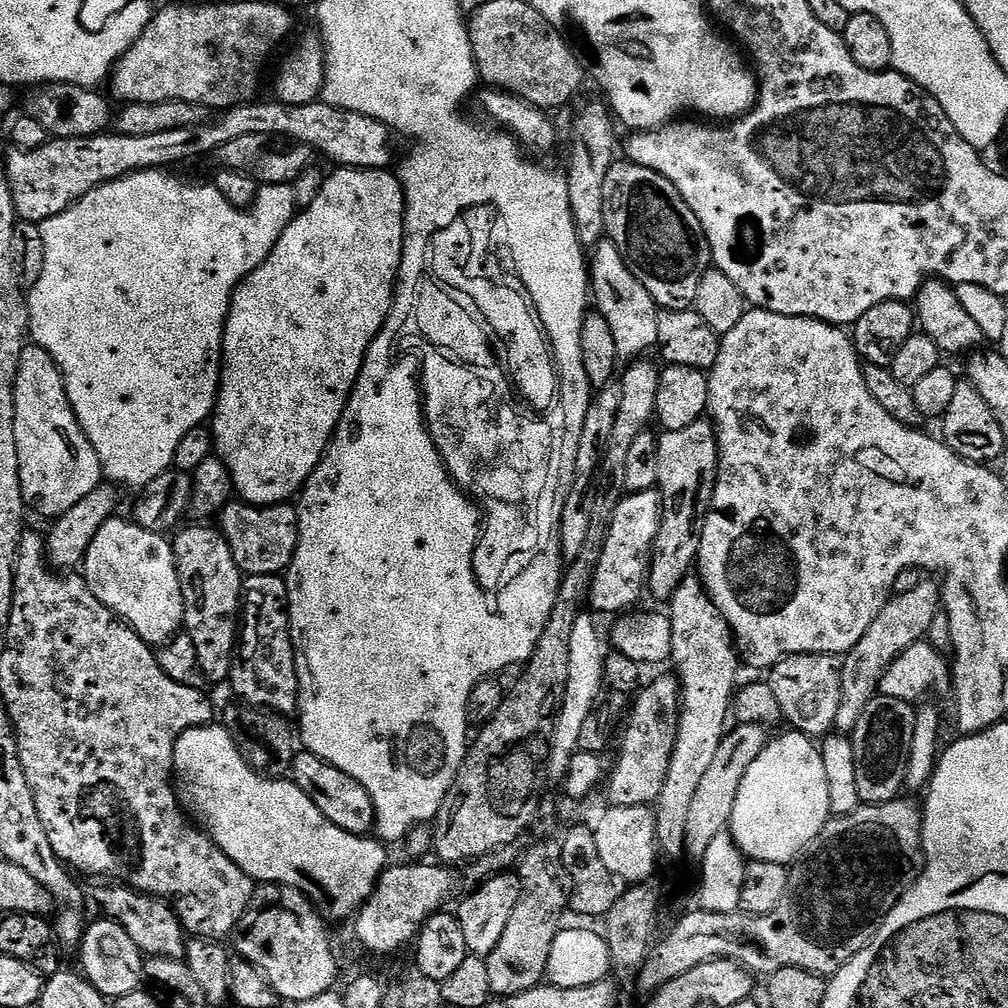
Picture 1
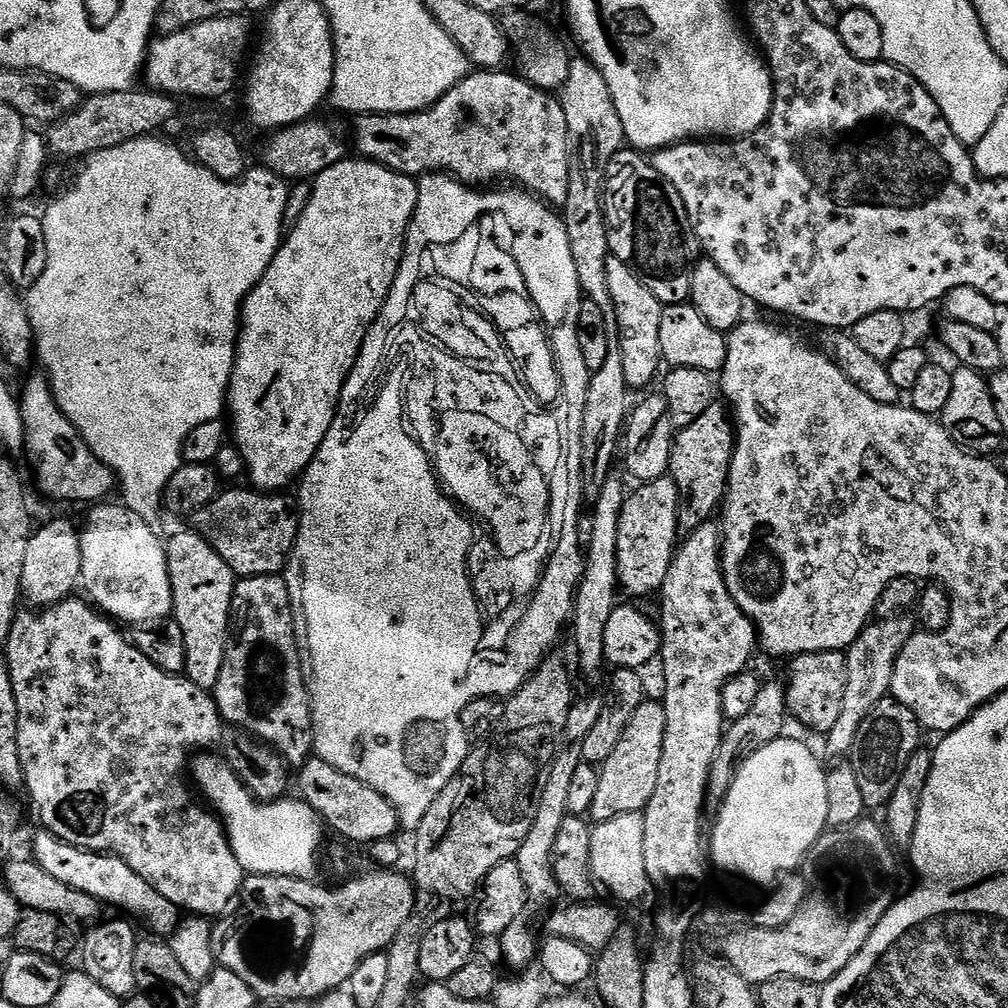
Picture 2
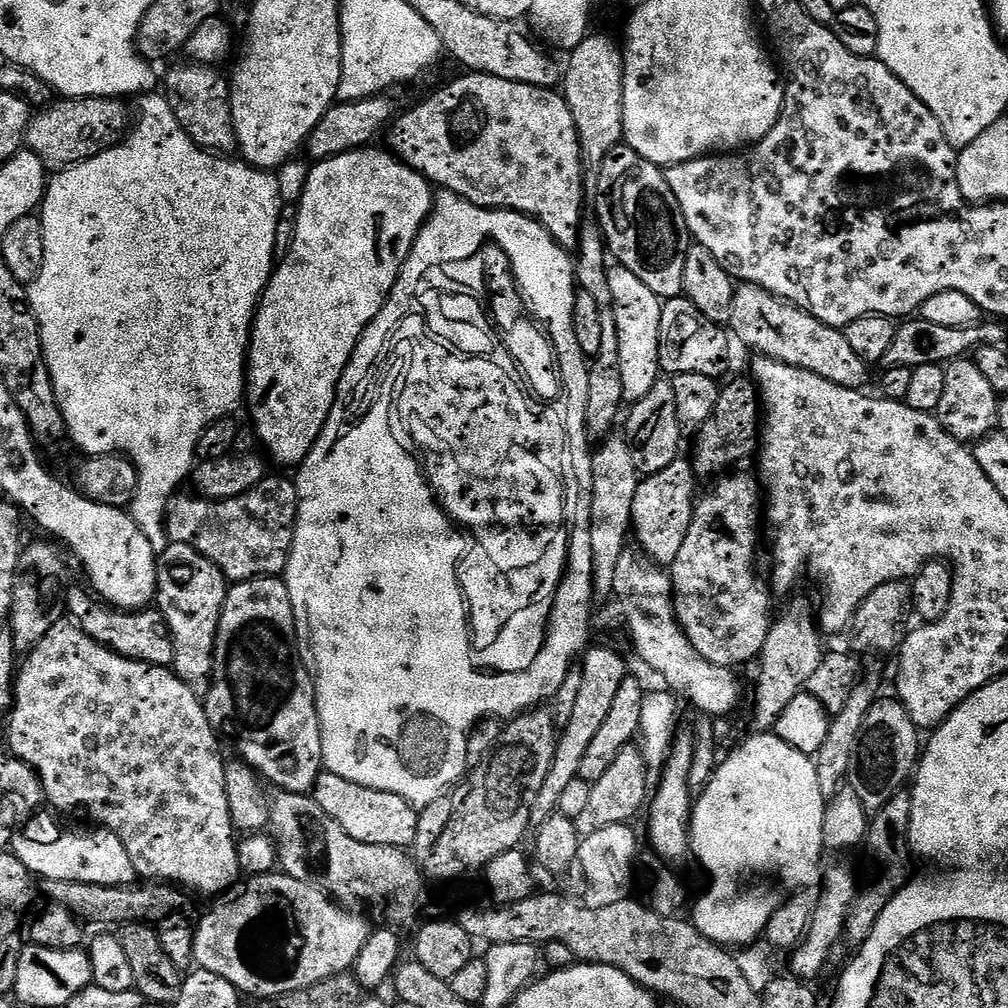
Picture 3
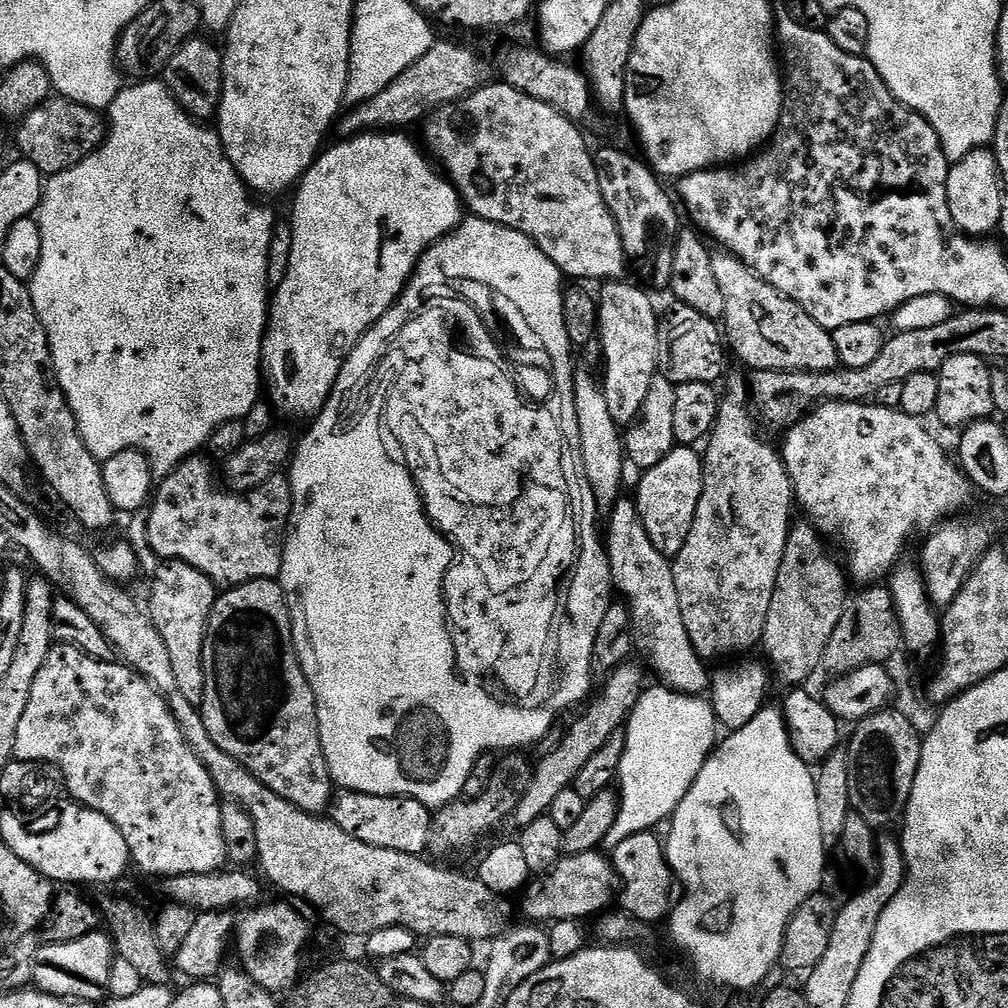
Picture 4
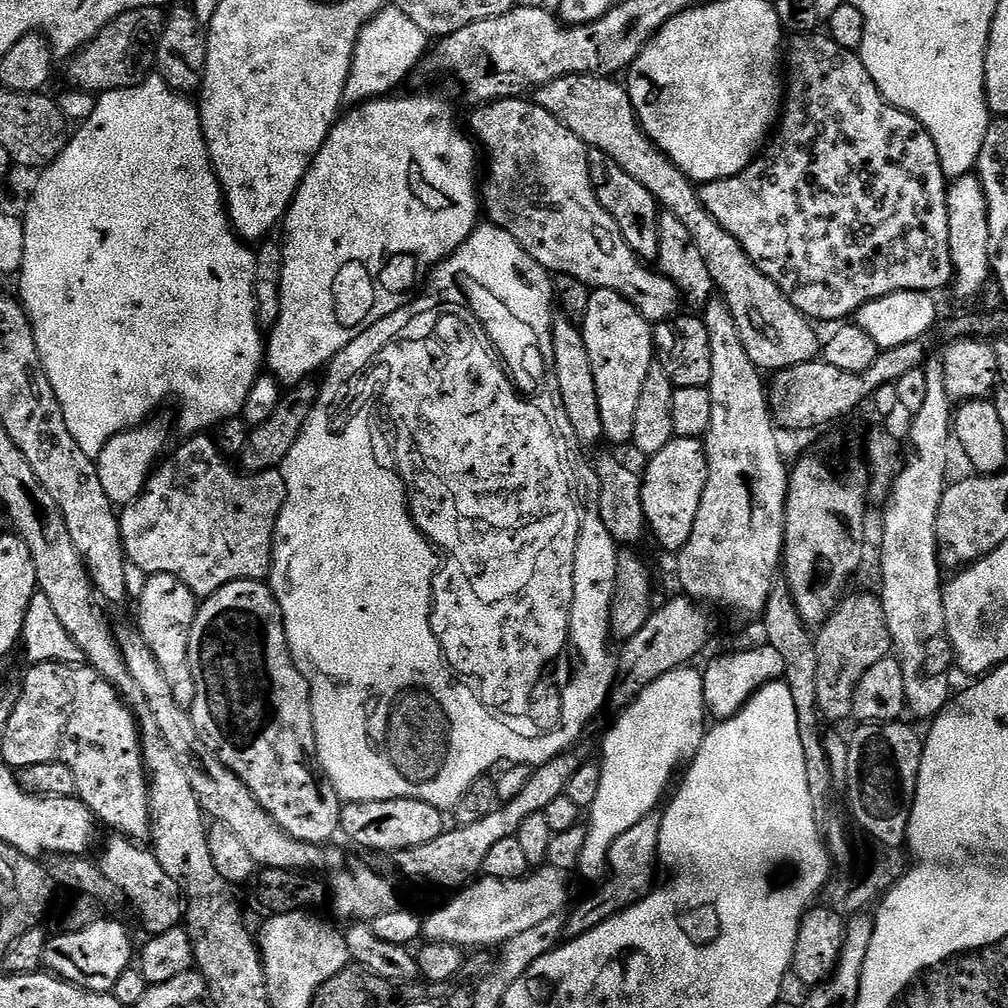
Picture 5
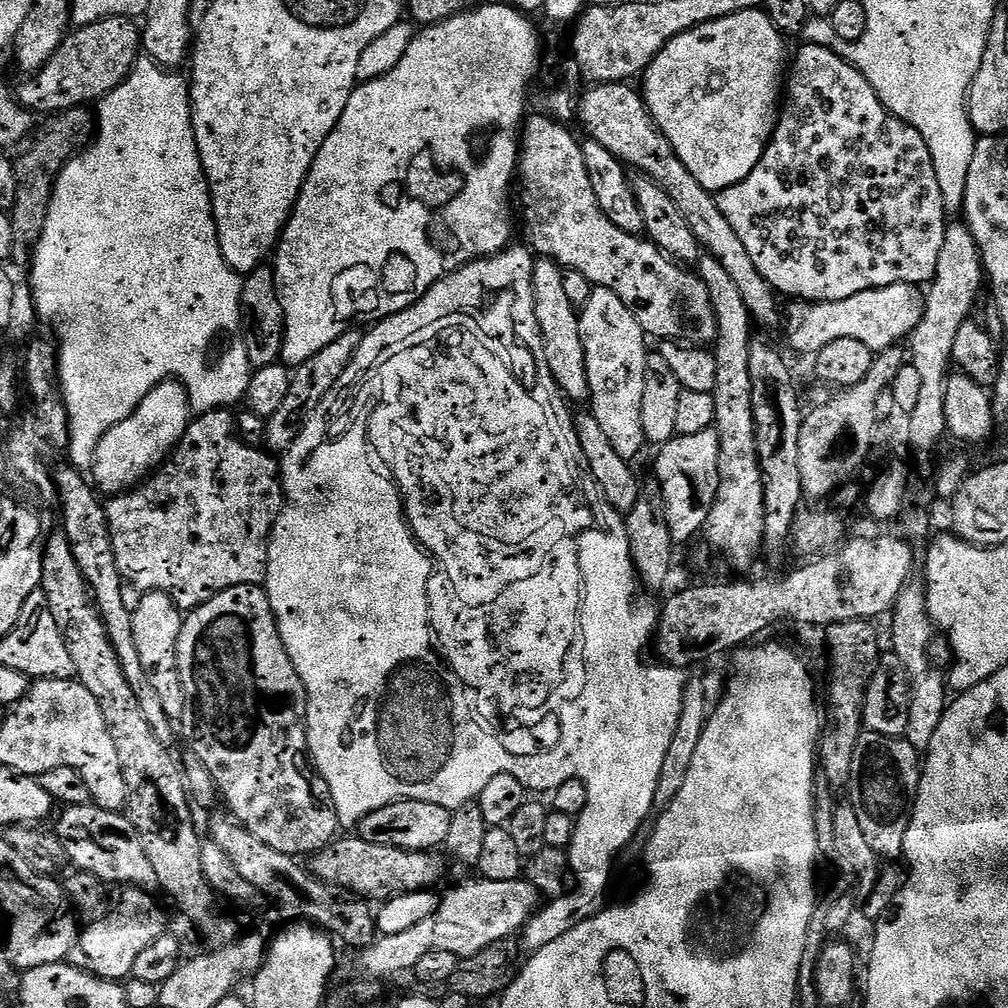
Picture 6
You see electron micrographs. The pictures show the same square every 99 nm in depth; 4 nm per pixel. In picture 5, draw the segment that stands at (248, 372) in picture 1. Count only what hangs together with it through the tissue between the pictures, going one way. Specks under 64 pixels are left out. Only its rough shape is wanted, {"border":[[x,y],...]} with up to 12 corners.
{"border":[[440,96],[333,124],[284,228],[266,368],[327,369],[482,212]]}

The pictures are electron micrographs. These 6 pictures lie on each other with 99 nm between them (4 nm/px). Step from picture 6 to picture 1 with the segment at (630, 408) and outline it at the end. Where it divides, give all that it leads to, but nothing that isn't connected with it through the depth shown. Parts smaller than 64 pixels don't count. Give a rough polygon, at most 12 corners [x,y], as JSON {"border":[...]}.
{"border":[[613,240],[591,251],[590,292],[621,361],[657,347],[661,313]]}

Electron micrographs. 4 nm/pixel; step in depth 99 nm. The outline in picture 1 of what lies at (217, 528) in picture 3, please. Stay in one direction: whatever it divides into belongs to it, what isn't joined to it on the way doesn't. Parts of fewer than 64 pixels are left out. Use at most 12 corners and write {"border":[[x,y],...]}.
{"border":[[288,502],[220,513],[241,572],[287,573],[300,541]]}

